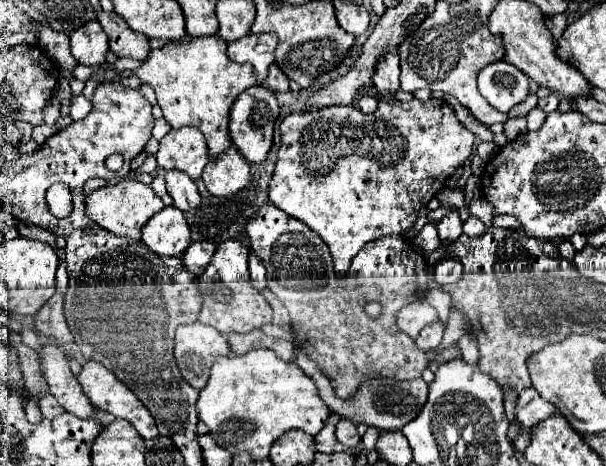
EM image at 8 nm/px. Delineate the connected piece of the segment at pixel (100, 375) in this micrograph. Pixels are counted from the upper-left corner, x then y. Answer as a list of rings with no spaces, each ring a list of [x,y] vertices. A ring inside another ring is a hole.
[[[87,362],[81,368],[79,384],[97,408],[107,410],[115,418],[129,420],[145,440],[159,436],[157,426],[145,406],[141,406],[141,400],[99,362]]]

